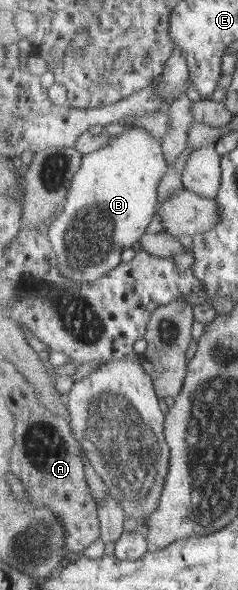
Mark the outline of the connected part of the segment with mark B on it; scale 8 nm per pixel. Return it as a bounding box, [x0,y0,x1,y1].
[47,126,167,283]

